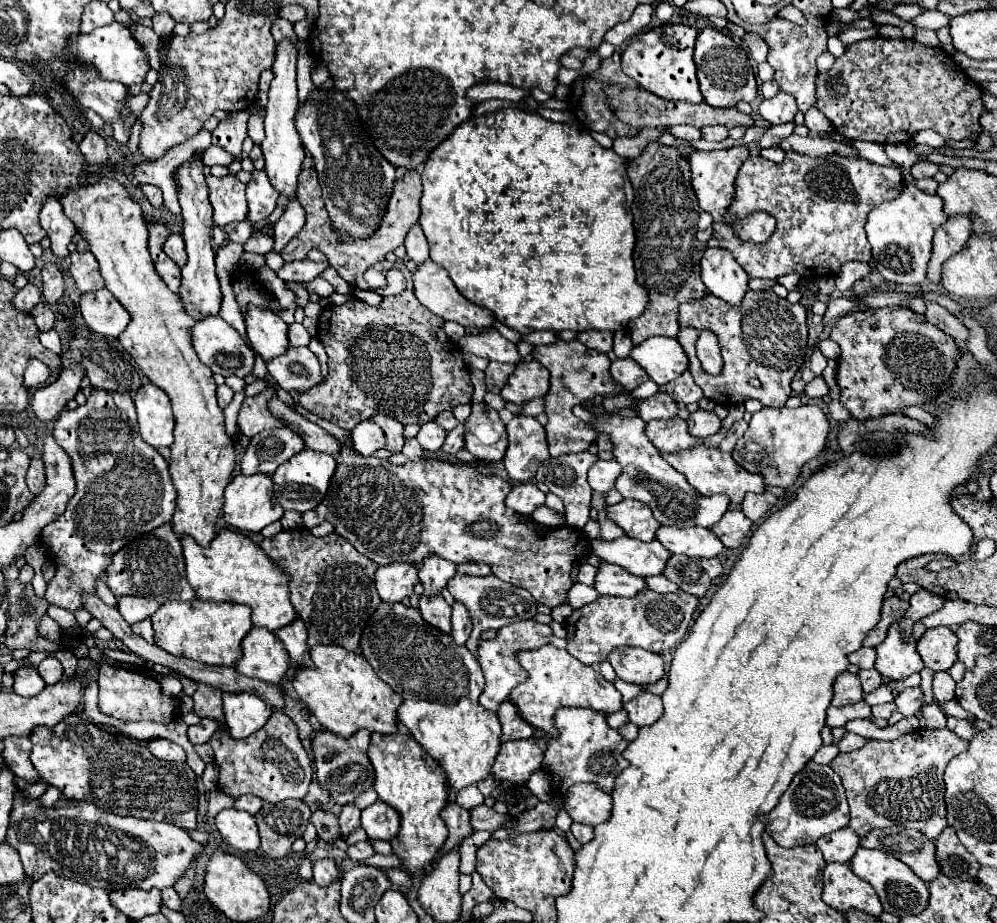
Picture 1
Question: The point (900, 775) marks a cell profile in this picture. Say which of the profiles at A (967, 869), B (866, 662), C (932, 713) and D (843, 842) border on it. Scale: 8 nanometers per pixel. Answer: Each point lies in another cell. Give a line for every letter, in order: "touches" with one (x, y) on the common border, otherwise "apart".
A: touches (940, 833)
B: apart
C: touches (932, 728)
D: touches (854, 831)

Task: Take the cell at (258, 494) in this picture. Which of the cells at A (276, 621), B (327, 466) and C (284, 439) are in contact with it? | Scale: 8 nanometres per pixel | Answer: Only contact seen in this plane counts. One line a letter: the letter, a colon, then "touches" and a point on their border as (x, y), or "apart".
A: touches (238, 531)
B: touches (274, 496)
C: touches (253, 474)

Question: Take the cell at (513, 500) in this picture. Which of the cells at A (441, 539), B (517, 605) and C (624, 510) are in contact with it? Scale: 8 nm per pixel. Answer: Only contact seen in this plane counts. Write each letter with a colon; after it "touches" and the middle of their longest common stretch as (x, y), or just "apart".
A: touches (505, 502)
B: apart
C: apart

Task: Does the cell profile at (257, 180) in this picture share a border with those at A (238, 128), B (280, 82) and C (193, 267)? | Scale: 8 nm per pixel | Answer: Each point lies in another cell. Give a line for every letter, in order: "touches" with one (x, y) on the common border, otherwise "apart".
A: apart
B: touches (271, 182)
C: apart

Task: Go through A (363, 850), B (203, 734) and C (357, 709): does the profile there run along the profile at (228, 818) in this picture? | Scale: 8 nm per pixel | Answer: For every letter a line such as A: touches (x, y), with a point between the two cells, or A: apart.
A: apart
B: apart
C: apart

